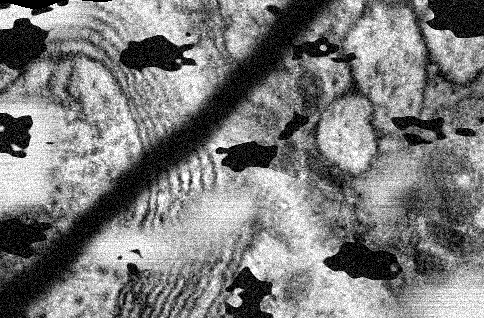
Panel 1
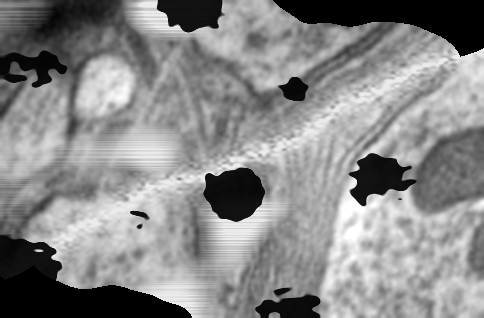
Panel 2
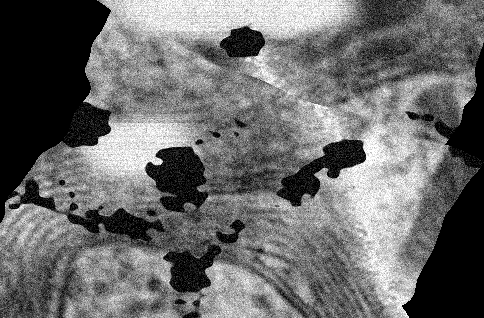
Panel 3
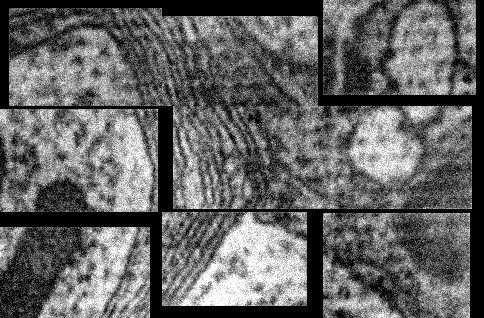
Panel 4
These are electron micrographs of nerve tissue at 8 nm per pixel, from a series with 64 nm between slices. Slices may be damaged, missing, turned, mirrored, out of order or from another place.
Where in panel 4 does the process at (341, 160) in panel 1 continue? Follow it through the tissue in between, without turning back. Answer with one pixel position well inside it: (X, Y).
(380, 148)

